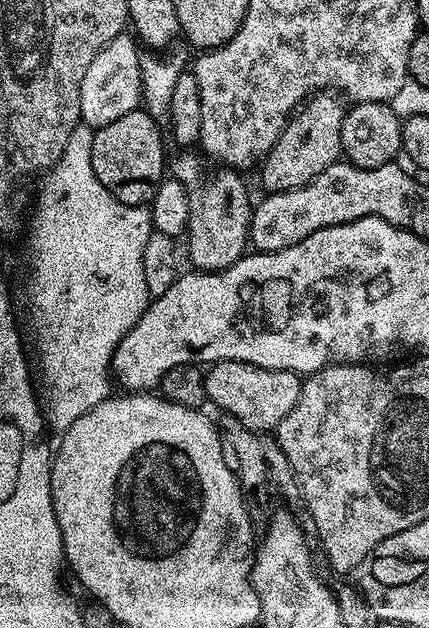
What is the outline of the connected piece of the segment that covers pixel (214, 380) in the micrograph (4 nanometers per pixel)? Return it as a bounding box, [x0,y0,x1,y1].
[203,360,303,434]

